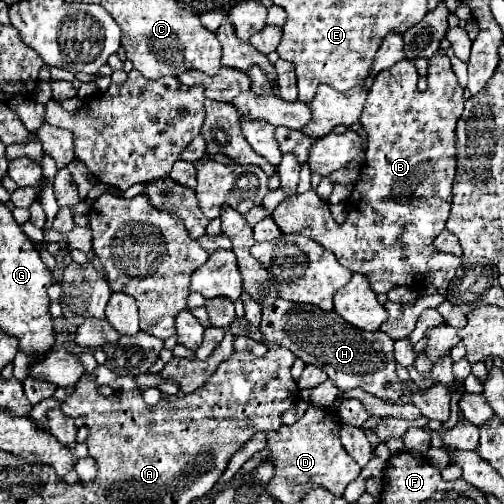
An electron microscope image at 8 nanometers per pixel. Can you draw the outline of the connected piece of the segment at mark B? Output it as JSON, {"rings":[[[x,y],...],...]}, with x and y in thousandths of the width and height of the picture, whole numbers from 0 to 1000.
{"rings":[[[865,105],[853,117],[845,181],[825,177],[825,157],[825,133],[810,117],[790,125],[790,149],[778,149],[778,133],[762,137],[758,149],[746,149],[746,165],[730,185],[730,200],[714,232],[714,244],[730,264],[726,323],[714,335],[714,351],[694,387],[694,423],[679,446],[667,442],[653,405],[639,399],[625,377],[563,395],[540,423],[560,462],[607,466],[655,494],[687,534],[730,546],[746,581],[770,581],[790,565],[813,573],[837,573],[849,565],[889,573],[905,534],[917,524],[915,512],[905,506],[861,498],[857,474],[877,458],[897,403],[897,363],[905,347],[905,244],[921,220],[921,177],[909,169],[893,117],[881,105]]]}

